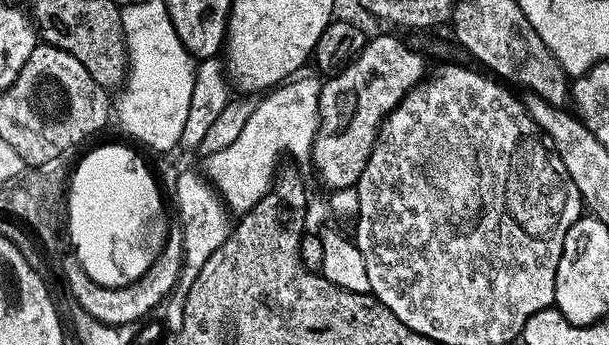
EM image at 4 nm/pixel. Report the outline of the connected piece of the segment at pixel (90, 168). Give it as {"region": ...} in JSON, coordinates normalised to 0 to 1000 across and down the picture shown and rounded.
{"region":[[[202,420],[149,435],[118,493],[107,571],[113,687],[136,783],[169,832],[204,832],[230,809],[263,739],[278,655],[253,513],[240,472]]]}

